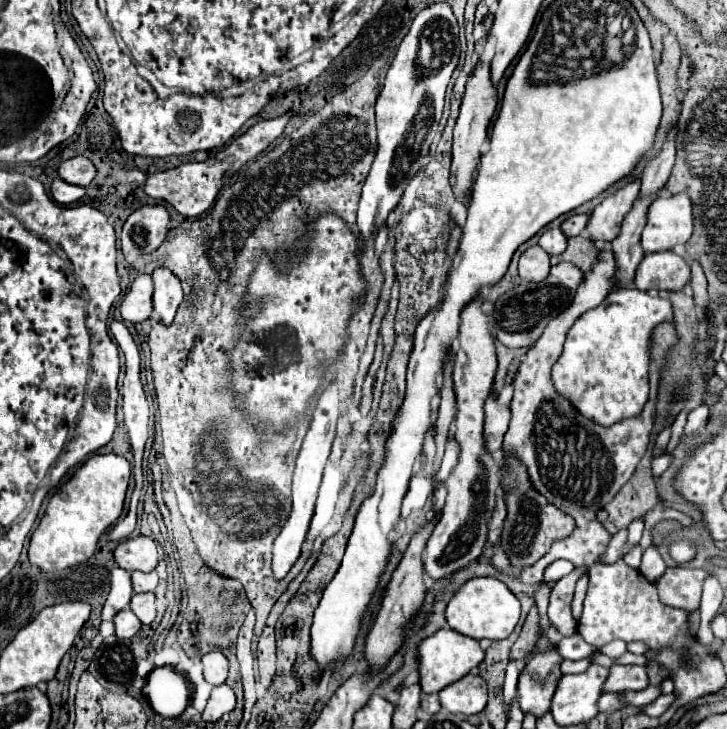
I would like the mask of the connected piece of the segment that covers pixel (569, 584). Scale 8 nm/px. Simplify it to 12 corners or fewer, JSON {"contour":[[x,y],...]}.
{"contour":[[573,570],[557,580],[551,590],[549,620],[558,633],[557,643],[575,634],[577,620],[571,602],[577,578],[585,570]]}

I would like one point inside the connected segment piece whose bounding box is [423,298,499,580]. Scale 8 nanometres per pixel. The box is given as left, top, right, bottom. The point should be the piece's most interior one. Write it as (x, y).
(459, 538)

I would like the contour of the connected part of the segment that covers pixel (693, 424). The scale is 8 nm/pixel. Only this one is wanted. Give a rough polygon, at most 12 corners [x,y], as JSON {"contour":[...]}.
{"contour":[[699,406],[687,416],[681,438],[705,428],[709,406]]}

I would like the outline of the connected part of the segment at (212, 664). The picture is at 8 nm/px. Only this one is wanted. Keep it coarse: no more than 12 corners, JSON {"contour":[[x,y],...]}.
{"contour":[[219,650],[201,658],[209,684],[225,682],[229,662]]}

